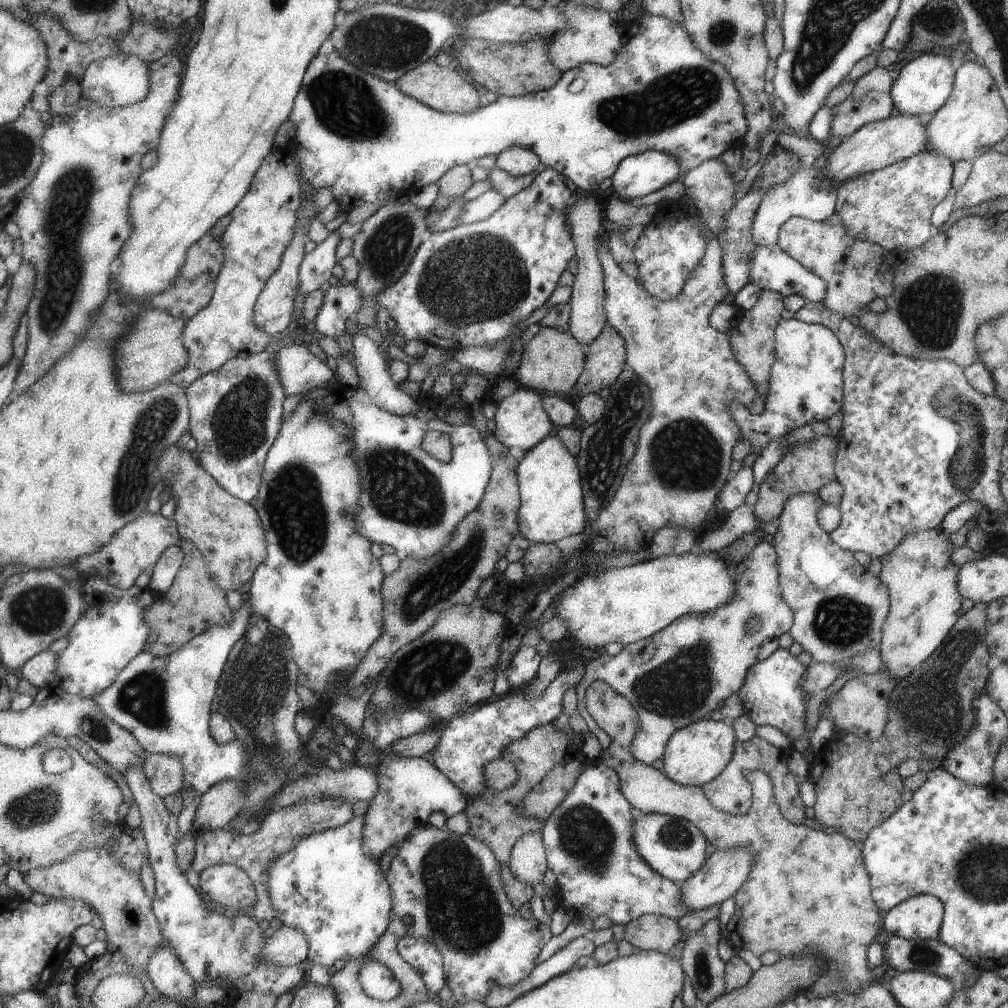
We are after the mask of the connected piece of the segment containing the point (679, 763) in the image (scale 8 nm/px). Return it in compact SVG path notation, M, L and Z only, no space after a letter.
M696 720L695 723L680 728L669 738L661 758L661 770L677 784L700 787L724 770L732 758L733 747L733 730L725 726L725 720Z

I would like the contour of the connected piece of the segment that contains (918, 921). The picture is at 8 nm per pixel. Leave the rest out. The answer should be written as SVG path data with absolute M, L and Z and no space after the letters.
M915 895L885 913L884 929L905 939L937 939L944 904L931 895Z

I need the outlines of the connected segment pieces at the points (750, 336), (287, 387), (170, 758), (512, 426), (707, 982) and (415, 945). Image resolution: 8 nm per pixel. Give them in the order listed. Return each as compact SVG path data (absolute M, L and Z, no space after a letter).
M761 289L760 295L756 302L747 310L741 312L741 316L737 322L727 331L730 348L737 362L745 368L750 382L755 388L755 394L749 401L747 407L751 415L761 414L765 408L765 400L768 395L768 380L773 364L773 328L778 326L779 314L783 310L781 304L781 295L778 292L773 292L767 289Z
M305 344L276 347L275 366L287 396L299 394L300 392L306 393L307 391L319 388L331 381L331 377L335 373L324 362L313 356L313 353L308 351Z
M148 753L142 769L152 791L161 798L179 791L183 786L182 764L178 756Z
M517 390L512 394L501 399L496 403L496 411L493 419L495 427L493 432L496 439L501 441L507 448L521 448L523 452L527 452L540 443L545 436L551 432L551 420L547 418L544 408L541 408L542 400L535 394L535 390Z
M713 918L694 933L689 933L680 944L681 968L689 978L696 998L704 1005L726 992L724 962L717 955L720 928Z
M405 937L399 940L396 949L404 961L416 969L431 992L438 992L447 982L443 957L434 943L421 937Z

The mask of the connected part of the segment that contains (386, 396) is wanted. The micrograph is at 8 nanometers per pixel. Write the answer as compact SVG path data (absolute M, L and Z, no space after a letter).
M358 332L352 336L353 351L350 356L358 376L358 386L372 397L379 408L394 415L408 415L421 407L417 400L403 393L393 383L385 368L385 360L377 351L377 343Z

